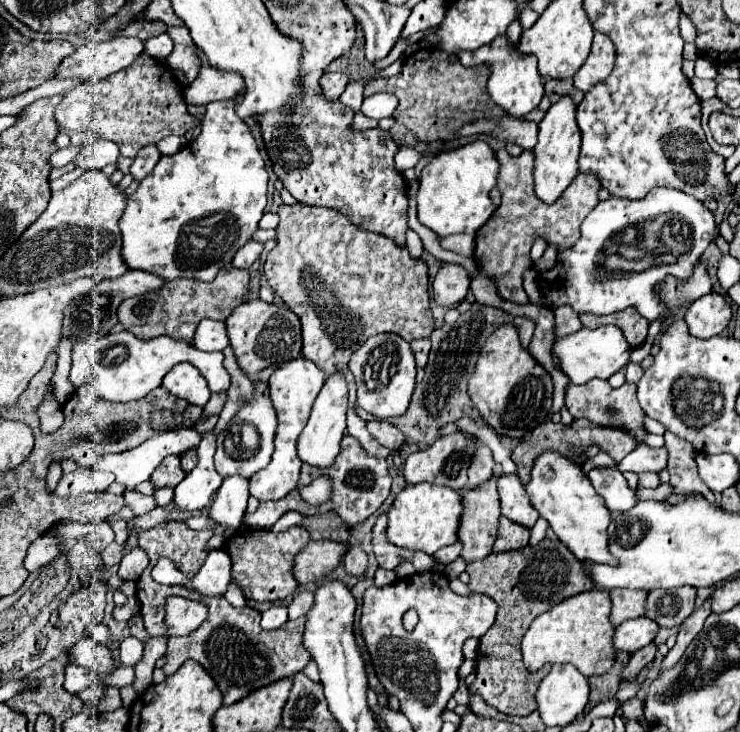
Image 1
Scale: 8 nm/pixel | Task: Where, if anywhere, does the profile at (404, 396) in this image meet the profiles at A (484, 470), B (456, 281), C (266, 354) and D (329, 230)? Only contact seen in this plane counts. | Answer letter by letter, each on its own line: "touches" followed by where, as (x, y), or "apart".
A: apart
B: apart
C: apart
D: touches (359, 348)

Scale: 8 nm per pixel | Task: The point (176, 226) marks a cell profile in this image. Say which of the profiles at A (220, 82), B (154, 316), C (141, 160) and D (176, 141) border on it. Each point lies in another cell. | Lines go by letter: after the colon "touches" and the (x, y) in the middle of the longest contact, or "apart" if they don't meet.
A: touches (220, 100)
B: touches (200, 280)
C: touches (153, 169)
D: touches (175, 151)

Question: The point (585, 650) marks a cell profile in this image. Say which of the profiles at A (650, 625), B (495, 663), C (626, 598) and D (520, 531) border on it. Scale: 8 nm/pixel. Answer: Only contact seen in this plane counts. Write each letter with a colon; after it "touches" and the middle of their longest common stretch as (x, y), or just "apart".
A: touches (613, 638)
B: touches (531, 623)
C: touches (611, 608)
D: apart

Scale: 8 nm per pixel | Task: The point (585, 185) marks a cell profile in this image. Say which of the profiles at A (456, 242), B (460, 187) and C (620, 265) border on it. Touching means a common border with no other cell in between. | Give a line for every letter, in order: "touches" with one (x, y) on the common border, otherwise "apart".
A: touches (474, 246)
B: touches (499, 168)
C: touches (579, 229)

